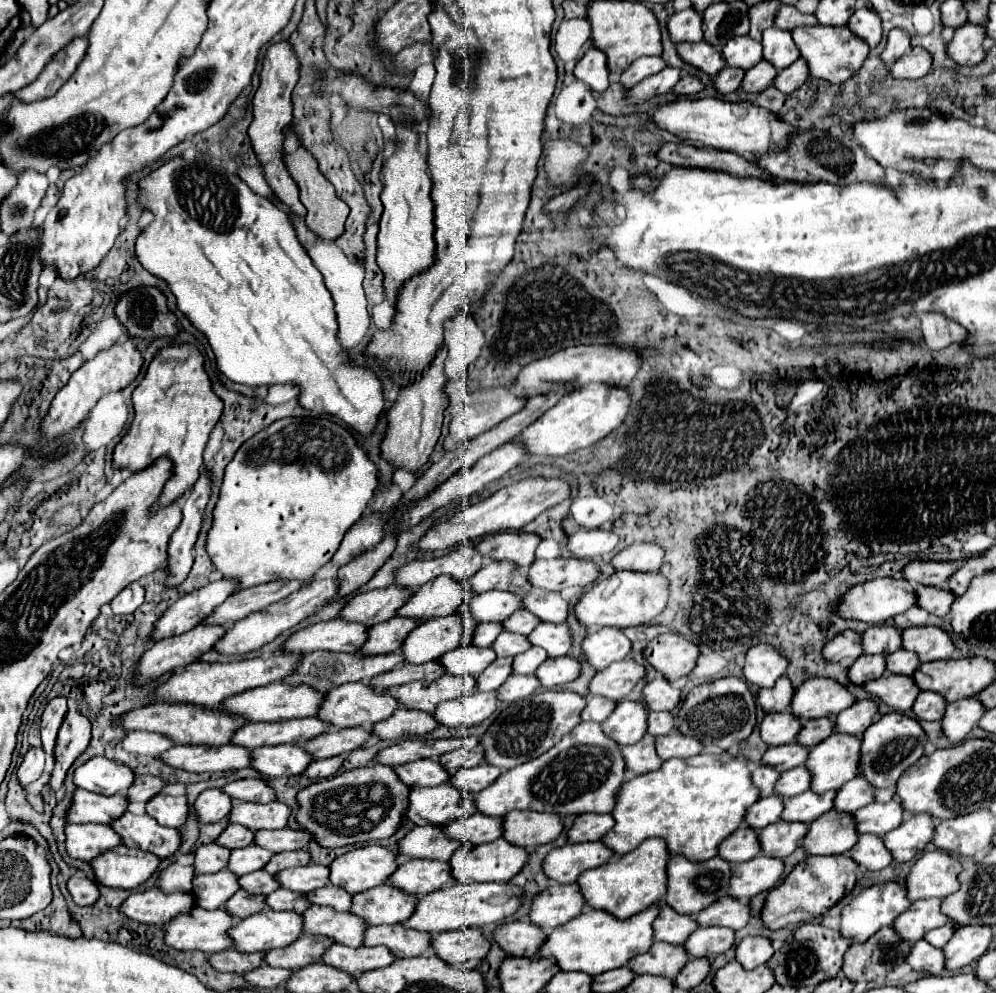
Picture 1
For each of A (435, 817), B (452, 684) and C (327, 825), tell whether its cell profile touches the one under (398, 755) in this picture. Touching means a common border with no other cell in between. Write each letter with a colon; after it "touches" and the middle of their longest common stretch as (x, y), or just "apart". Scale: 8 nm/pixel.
A: apart
B: apart
C: touches (383, 764)

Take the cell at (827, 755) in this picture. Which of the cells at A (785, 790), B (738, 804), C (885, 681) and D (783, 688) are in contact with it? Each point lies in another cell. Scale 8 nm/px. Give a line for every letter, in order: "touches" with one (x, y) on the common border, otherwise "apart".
A: touches (809, 774)
B: apart
C: apart
D: apart

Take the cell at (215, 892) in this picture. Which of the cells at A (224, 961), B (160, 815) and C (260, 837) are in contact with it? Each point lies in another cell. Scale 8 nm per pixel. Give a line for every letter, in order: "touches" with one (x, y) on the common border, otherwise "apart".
A: apart
B: apart
C: apart

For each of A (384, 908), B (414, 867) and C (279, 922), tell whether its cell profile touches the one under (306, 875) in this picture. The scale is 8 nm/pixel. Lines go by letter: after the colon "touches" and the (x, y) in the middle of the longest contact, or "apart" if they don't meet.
A: apart
B: apart
C: apart

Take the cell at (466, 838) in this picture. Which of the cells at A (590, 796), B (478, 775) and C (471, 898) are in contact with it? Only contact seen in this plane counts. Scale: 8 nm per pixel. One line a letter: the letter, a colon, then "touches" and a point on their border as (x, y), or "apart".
A: touches (489, 815)
B: apart
C: apart

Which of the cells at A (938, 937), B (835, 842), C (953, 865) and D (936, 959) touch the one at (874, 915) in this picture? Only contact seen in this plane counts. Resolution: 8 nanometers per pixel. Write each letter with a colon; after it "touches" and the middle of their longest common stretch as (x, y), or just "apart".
A: apart
B: apart
C: touches (906, 892)
D: apart

